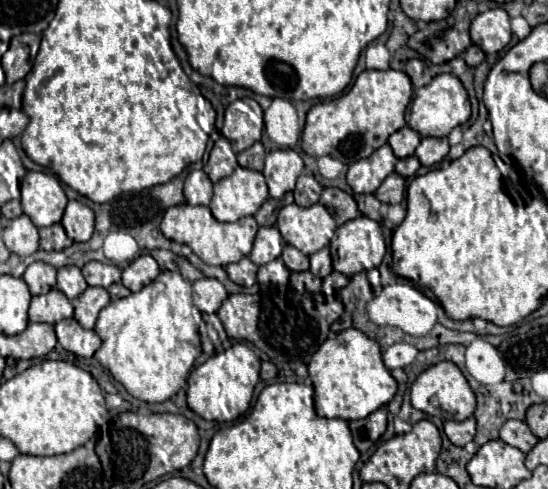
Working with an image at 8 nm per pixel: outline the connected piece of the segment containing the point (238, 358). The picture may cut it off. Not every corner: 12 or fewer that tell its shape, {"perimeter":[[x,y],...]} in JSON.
{"perimeter":[[246,344],[208,358],[188,378],[188,406],[232,422],[260,380]]}

